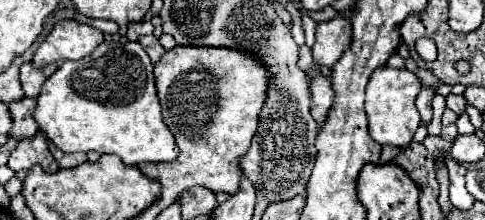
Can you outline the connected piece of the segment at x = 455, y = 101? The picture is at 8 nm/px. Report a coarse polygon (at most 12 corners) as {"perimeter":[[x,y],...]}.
{"perimeter":[[457,94],[447,96],[447,108],[463,114],[467,102]]}

